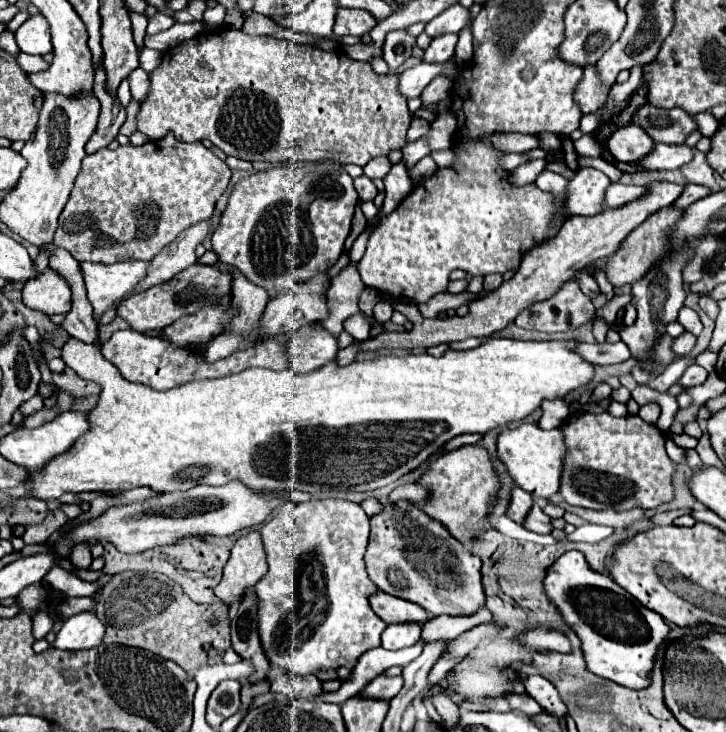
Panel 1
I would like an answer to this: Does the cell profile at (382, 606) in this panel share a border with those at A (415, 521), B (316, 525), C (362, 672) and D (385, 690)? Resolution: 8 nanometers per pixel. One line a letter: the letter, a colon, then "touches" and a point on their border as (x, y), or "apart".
A: touches (406, 600)
B: touches (372, 608)
C: apart
D: apart

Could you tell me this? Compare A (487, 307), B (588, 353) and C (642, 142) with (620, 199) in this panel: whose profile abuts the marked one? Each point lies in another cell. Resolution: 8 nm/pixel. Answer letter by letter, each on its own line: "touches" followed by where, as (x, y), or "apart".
A: touches (628, 202)
B: apart
C: apart

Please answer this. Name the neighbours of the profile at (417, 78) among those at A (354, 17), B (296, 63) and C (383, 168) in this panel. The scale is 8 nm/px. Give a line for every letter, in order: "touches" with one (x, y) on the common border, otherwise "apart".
A: apart
B: touches (397, 80)
C: apart

